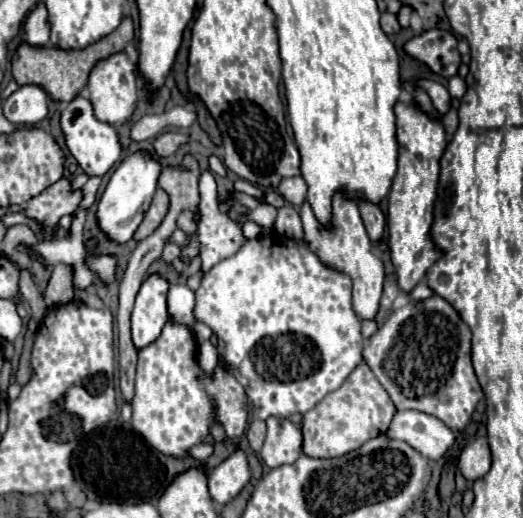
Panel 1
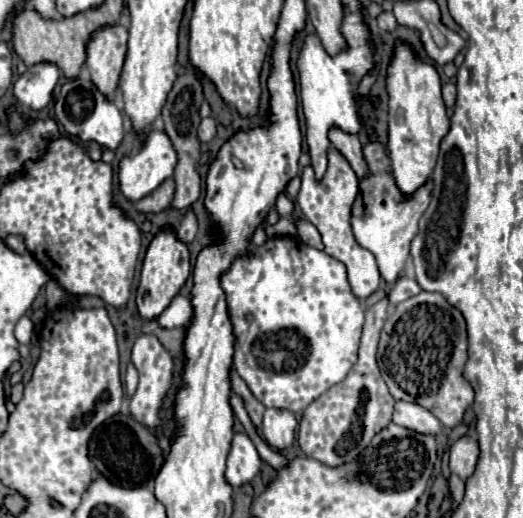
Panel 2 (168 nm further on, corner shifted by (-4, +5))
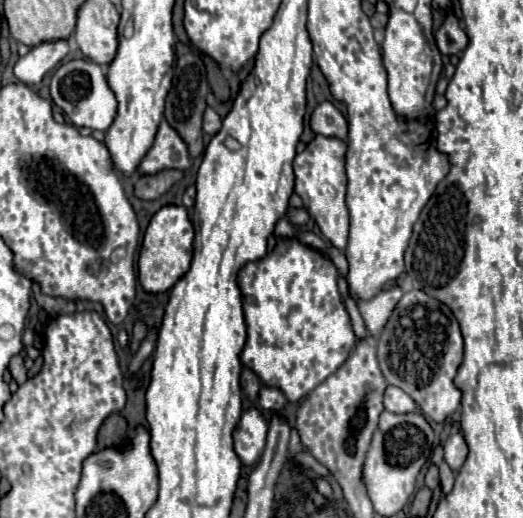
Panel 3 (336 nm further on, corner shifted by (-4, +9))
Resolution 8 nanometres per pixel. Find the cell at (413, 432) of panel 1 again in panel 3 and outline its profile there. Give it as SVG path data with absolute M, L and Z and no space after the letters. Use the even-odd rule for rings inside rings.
M392 386L386 388L384 406L388 412L394 412L394 414L416 414L418 412L416 402L404 390L392 388Z

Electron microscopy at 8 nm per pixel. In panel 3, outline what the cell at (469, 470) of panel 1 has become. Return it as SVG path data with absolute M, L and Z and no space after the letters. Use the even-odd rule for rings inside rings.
M454 434L450 436L446 442L444 442L444 460L446 464L458 472L462 468L462 464L466 462L468 458L468 444L464 440L462 434Z

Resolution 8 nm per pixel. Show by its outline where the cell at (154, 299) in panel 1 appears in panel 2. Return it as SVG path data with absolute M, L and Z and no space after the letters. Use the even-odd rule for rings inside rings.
M162 228L152 238L144 256L144 266L142 266L140 286L138 286L138 296L136 296L136 306L138 306L140 316L146 320L154 320L156 316L160 316L162 310L172 302L172 298L186 284L190 272L192 272L192 264L190 264L188 246L178 240L172 228Z

